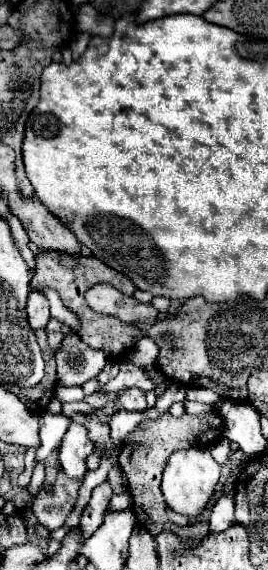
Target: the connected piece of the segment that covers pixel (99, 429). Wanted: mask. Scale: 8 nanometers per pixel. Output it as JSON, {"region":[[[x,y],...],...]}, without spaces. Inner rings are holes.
{"region":[[[73,413],[73,421],[77,421],[77,423],[81,423],[81,425],[87,427],[89,439],[91,439],[95,445],[103,447],[105,451],[109,451],[109,449],[113,447],[113,445],[111,445],[111,439],[109,439],[109,425],[99,423],[97,419],[93,419],[93,417],[87,415],[87,413]]]}

